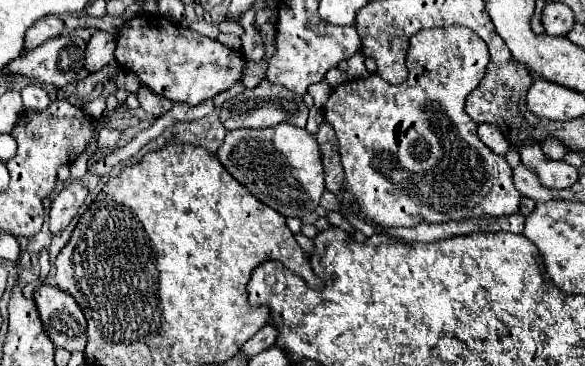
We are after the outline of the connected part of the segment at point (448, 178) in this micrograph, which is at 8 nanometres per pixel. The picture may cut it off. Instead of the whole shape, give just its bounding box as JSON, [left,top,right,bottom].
[324,27,522,227]

